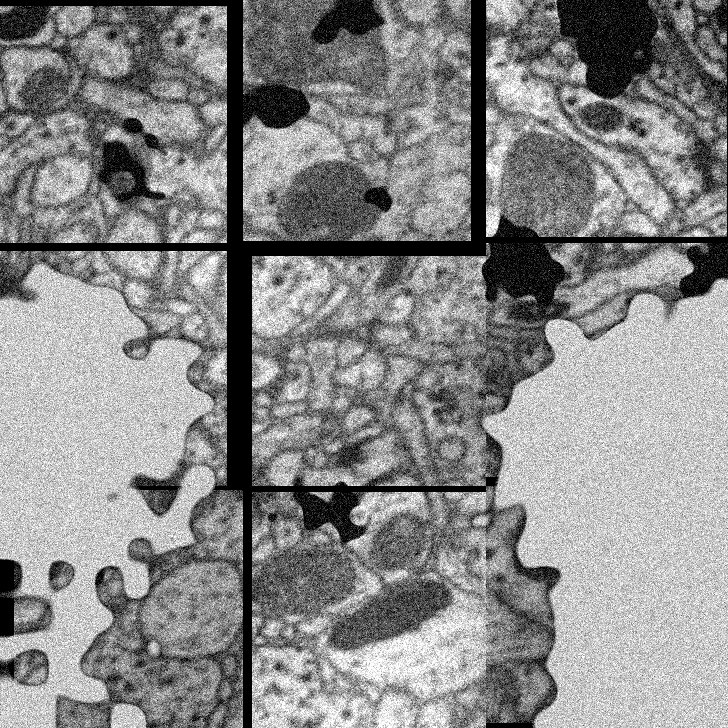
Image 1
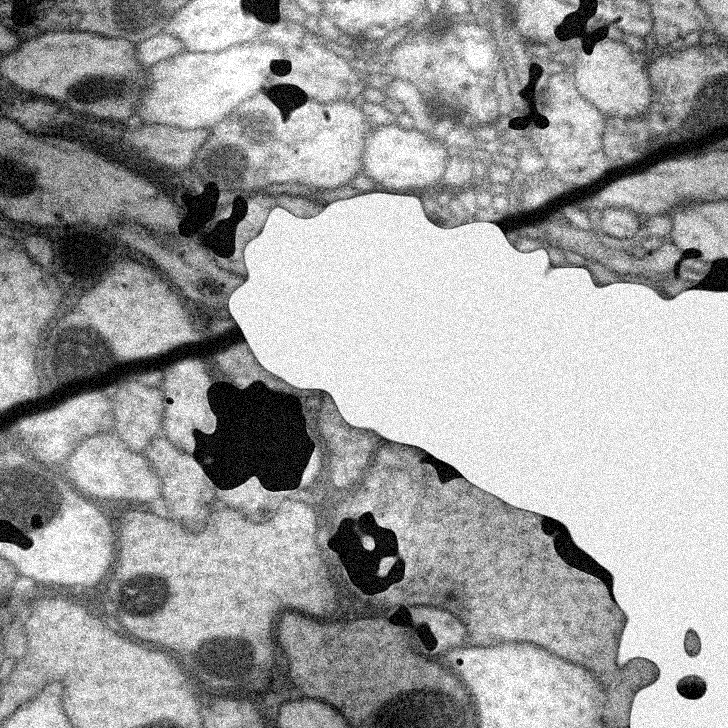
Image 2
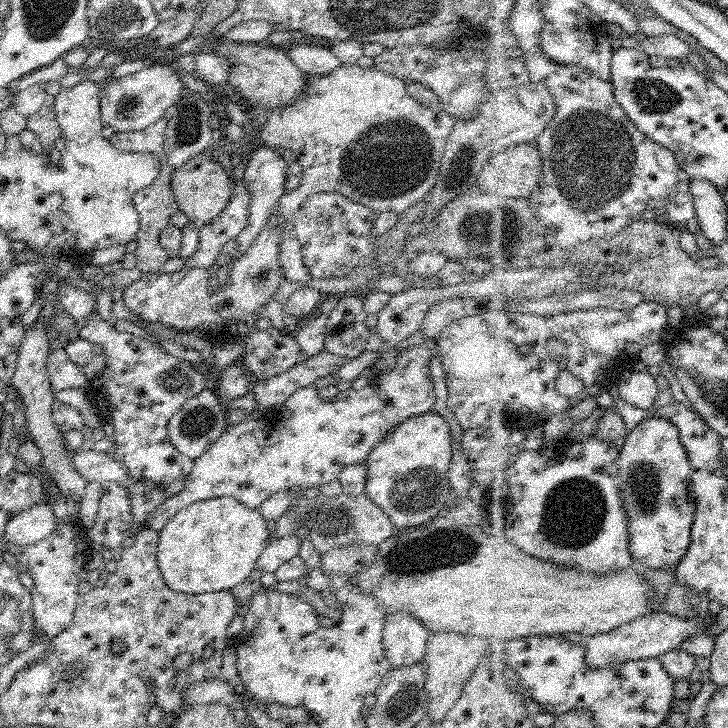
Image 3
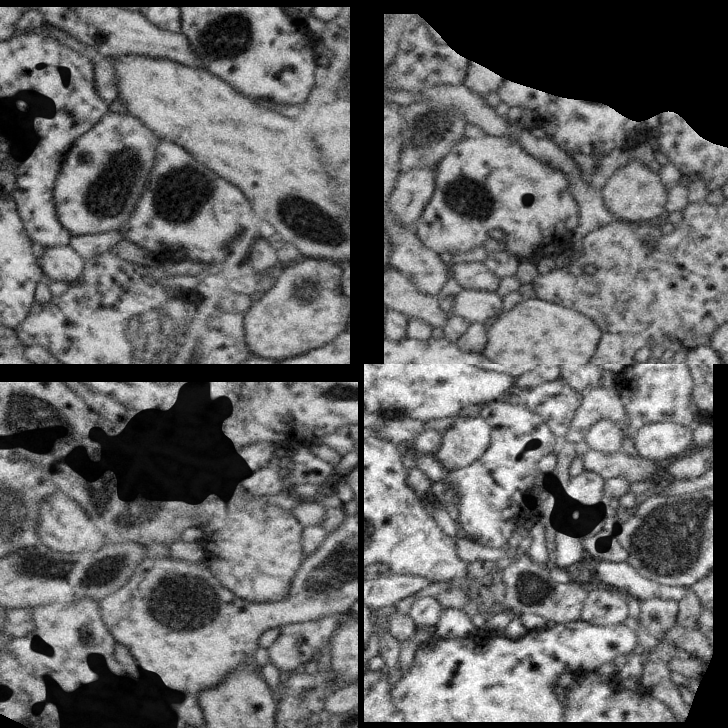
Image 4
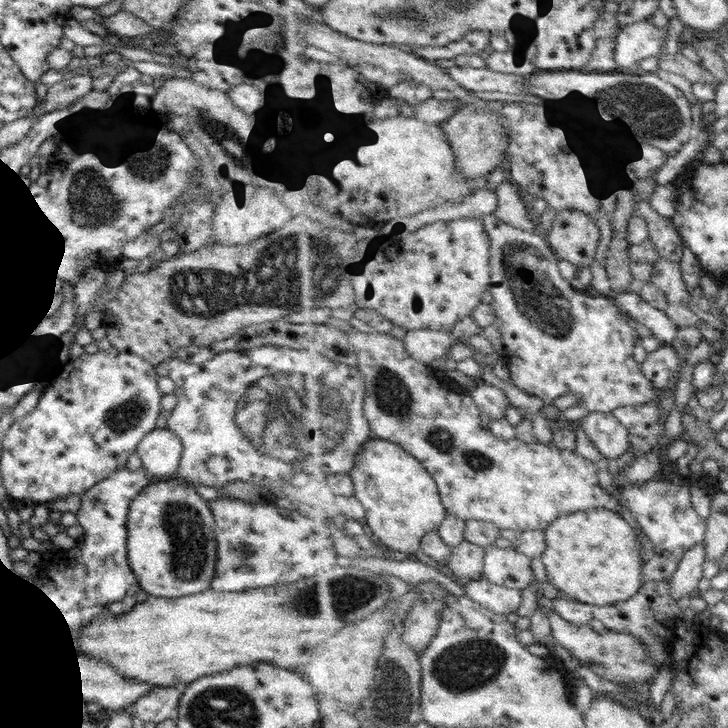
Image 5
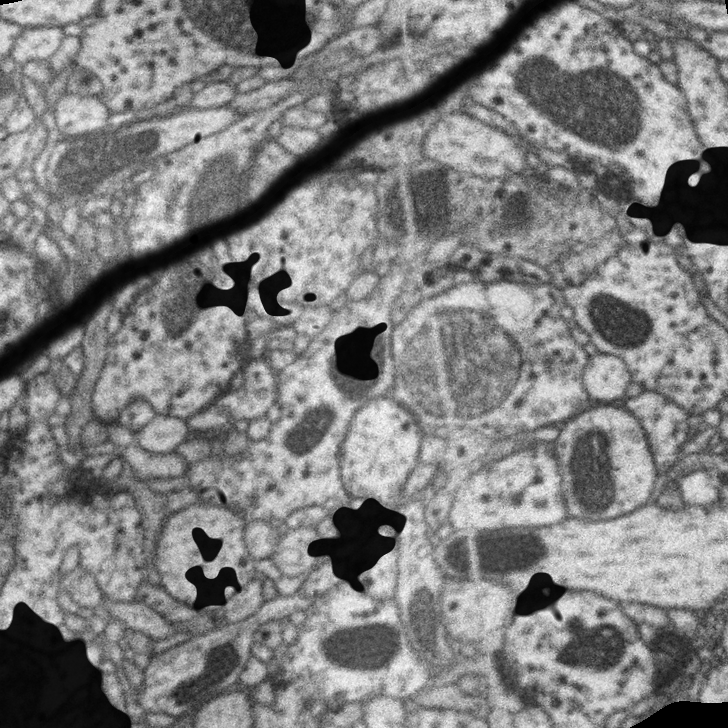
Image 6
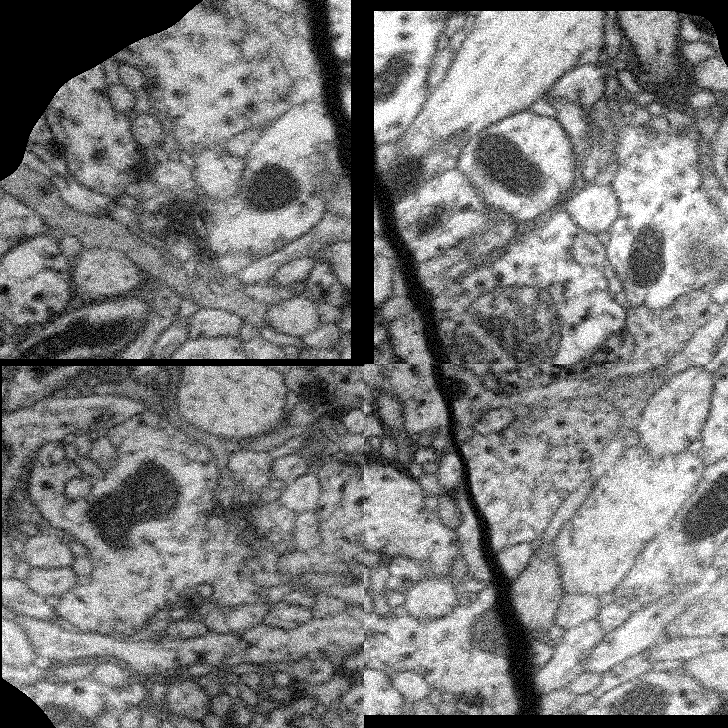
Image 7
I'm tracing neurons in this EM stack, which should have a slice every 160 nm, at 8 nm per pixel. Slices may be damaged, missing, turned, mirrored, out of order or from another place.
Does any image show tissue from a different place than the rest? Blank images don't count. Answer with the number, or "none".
2

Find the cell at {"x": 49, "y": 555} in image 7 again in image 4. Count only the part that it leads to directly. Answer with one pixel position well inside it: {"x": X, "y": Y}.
{"x": 660, "y": 443}

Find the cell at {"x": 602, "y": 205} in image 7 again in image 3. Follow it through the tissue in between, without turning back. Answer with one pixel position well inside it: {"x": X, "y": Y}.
{"x": 641, "y": 390}

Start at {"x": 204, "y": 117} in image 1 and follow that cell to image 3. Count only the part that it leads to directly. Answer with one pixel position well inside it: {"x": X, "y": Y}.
{"x": 312, "y": 60}

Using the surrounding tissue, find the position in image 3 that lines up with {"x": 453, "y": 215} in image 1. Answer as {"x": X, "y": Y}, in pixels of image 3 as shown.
{"x": 511, "y": 178}

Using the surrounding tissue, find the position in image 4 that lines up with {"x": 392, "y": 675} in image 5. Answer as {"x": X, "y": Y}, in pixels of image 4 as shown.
{"x": 400, "y": 157}

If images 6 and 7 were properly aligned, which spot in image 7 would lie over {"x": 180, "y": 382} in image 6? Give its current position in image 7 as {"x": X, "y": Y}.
{"x": 341, "y": 510}

